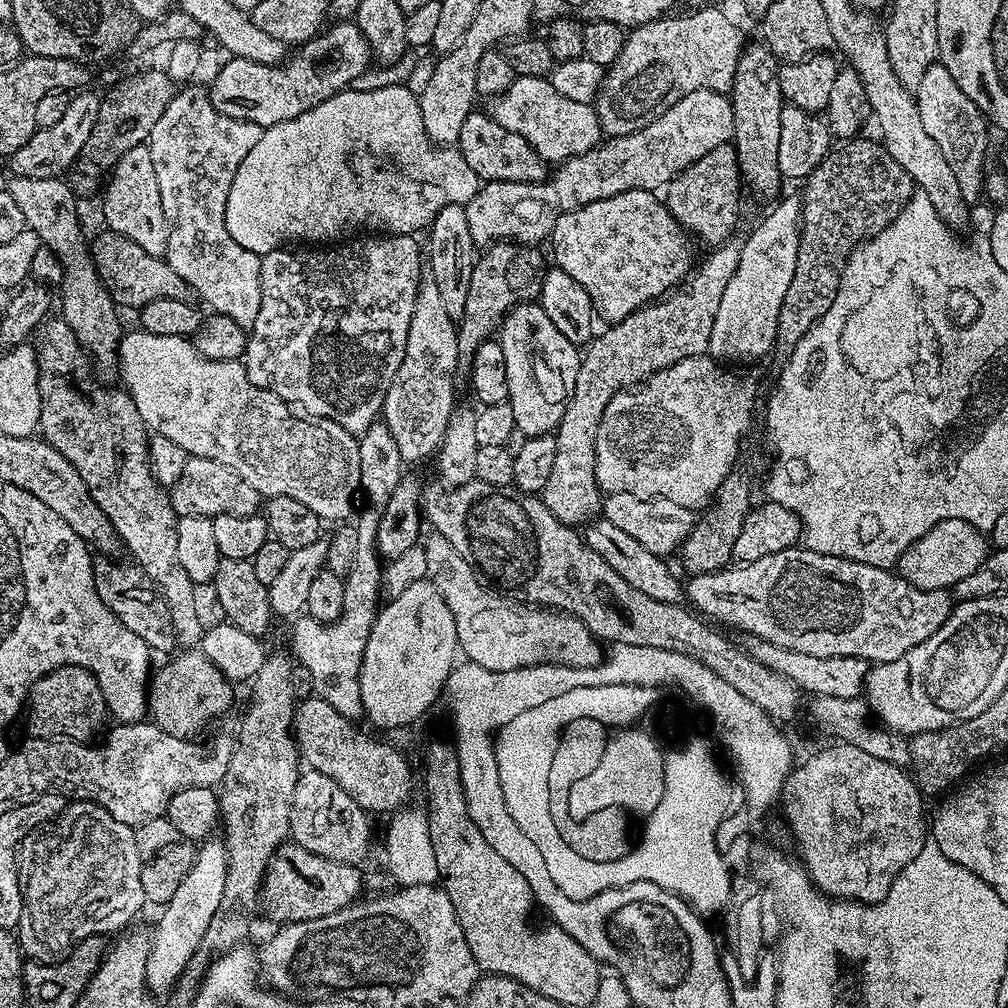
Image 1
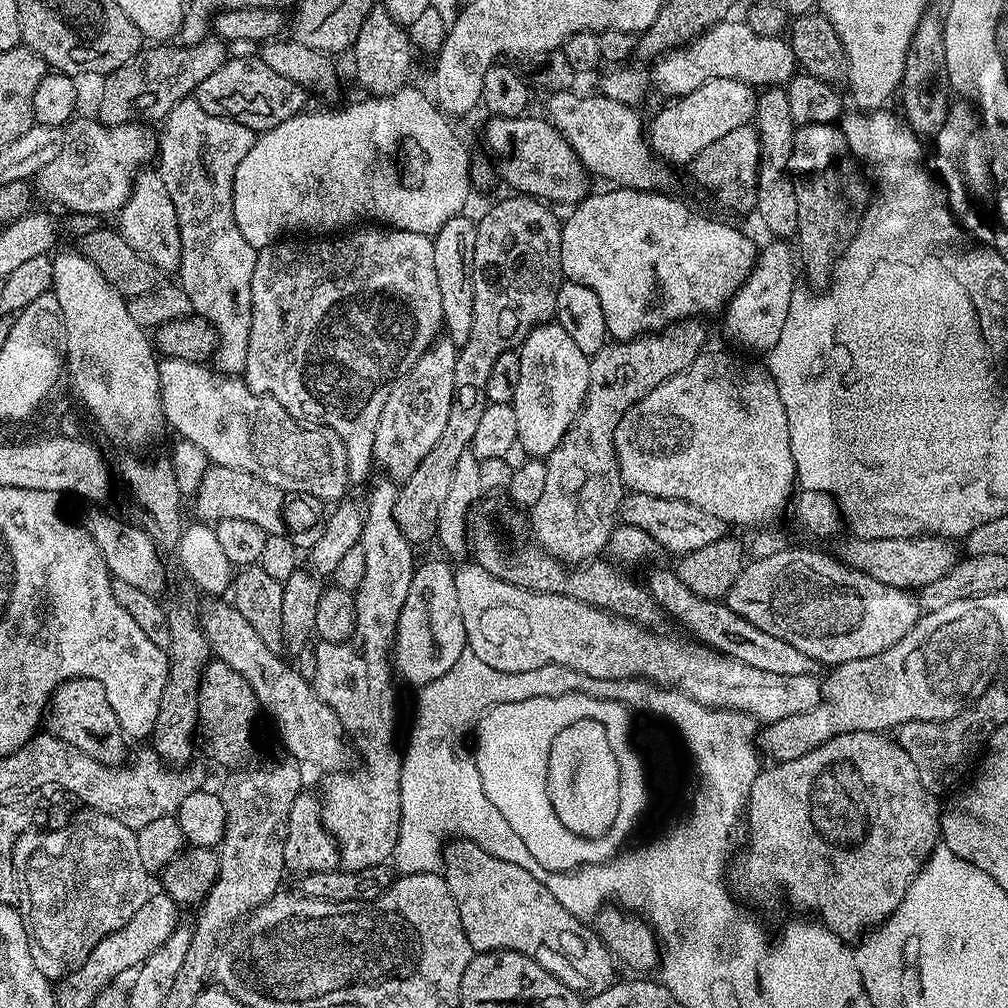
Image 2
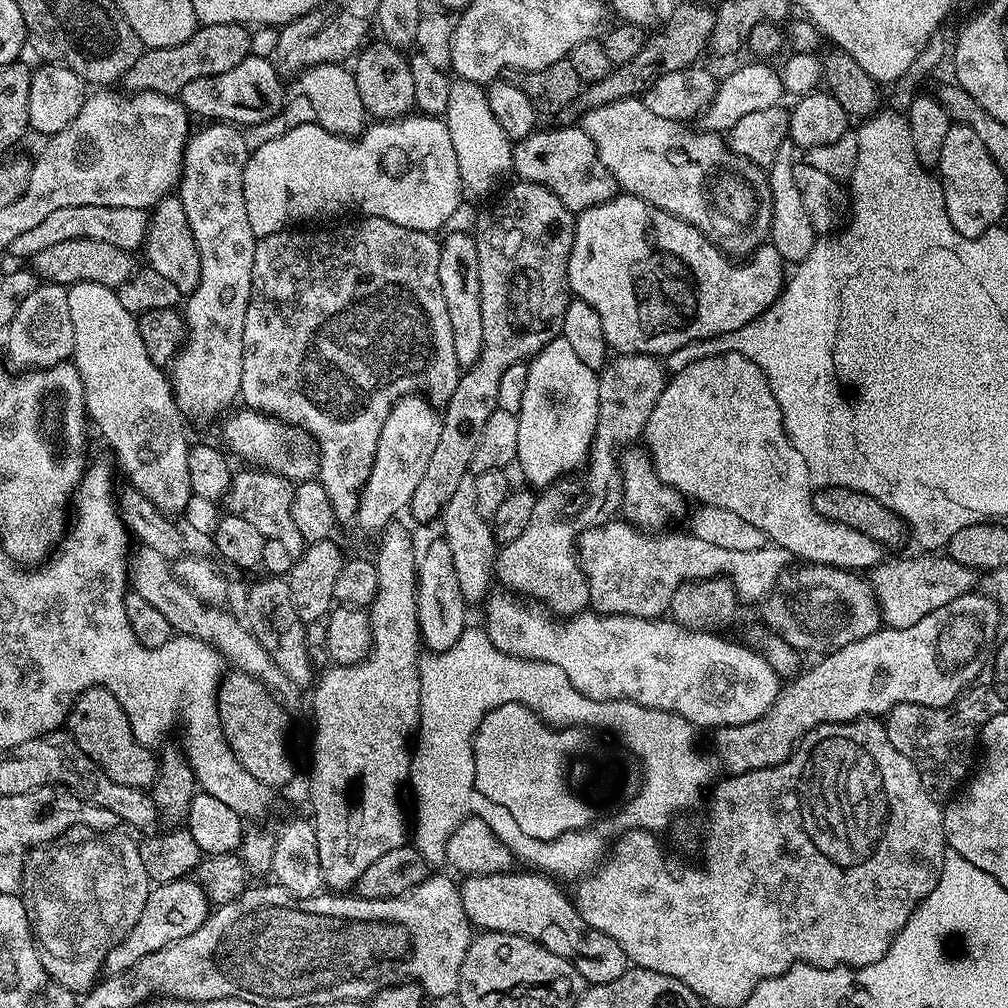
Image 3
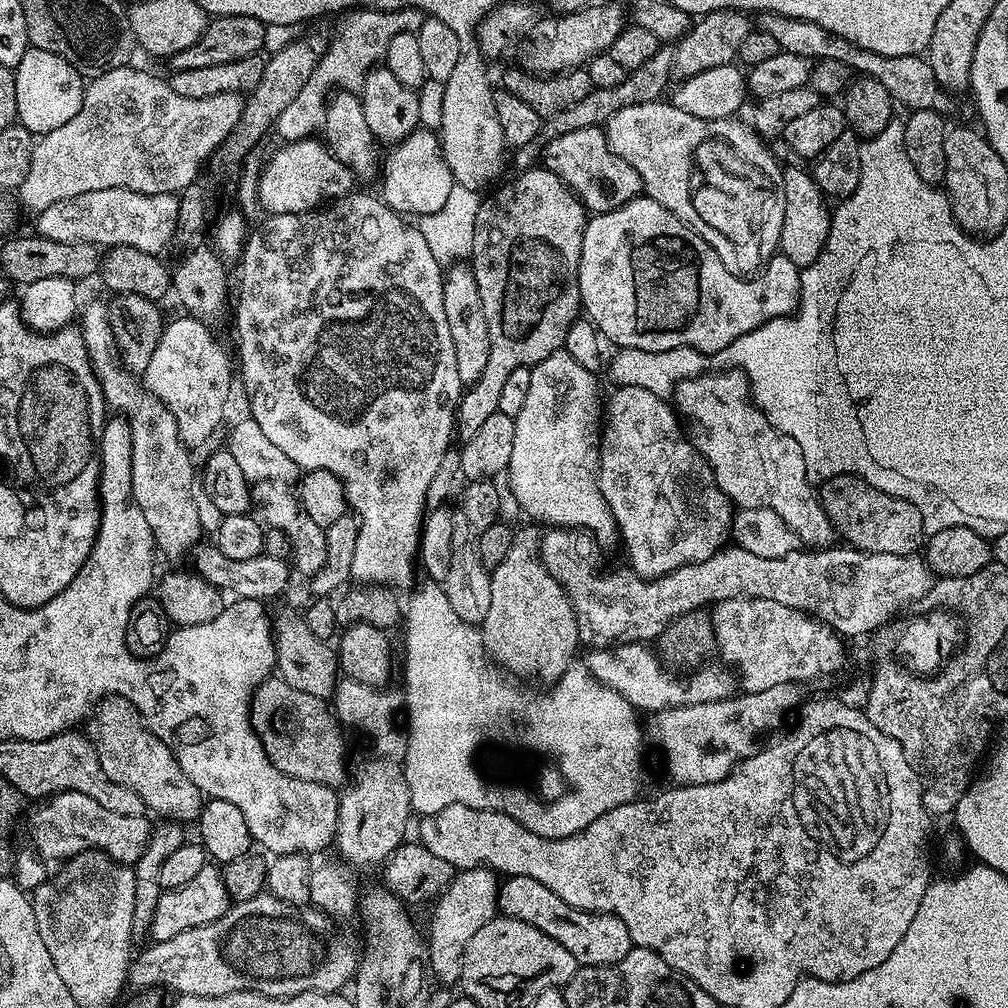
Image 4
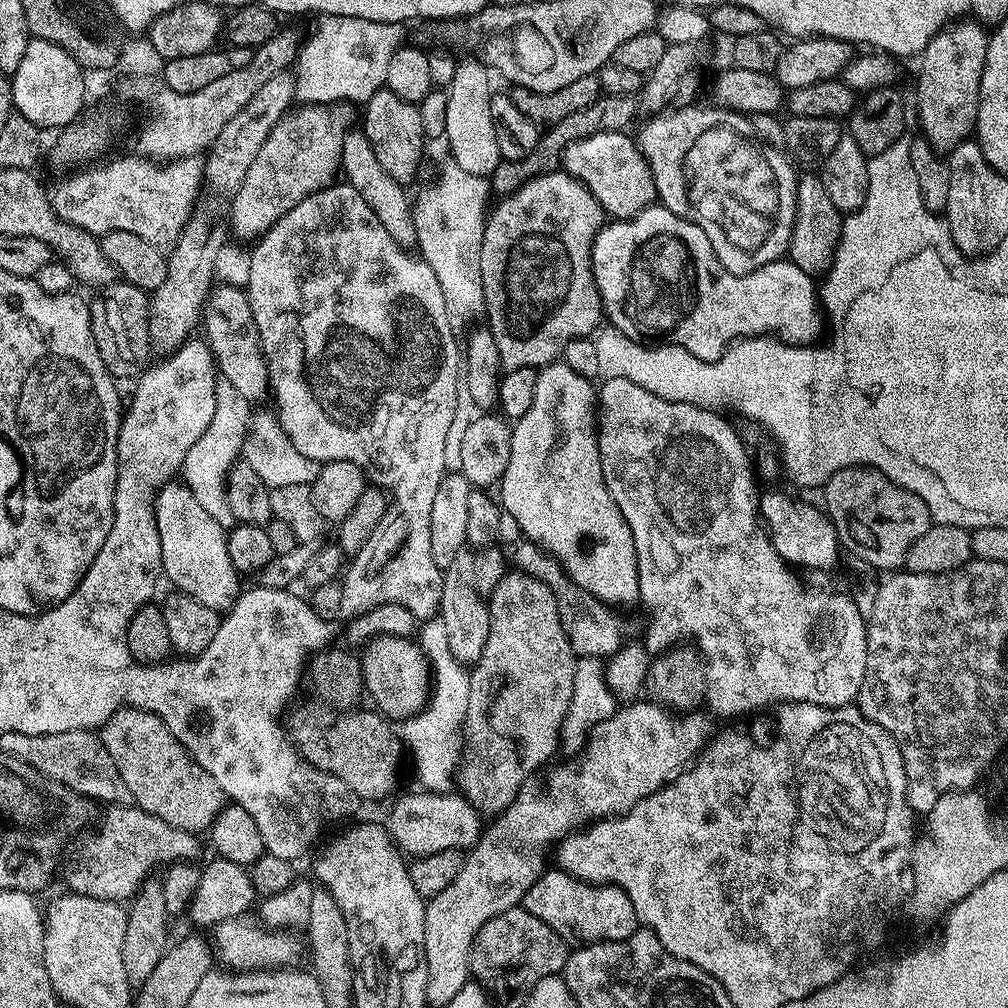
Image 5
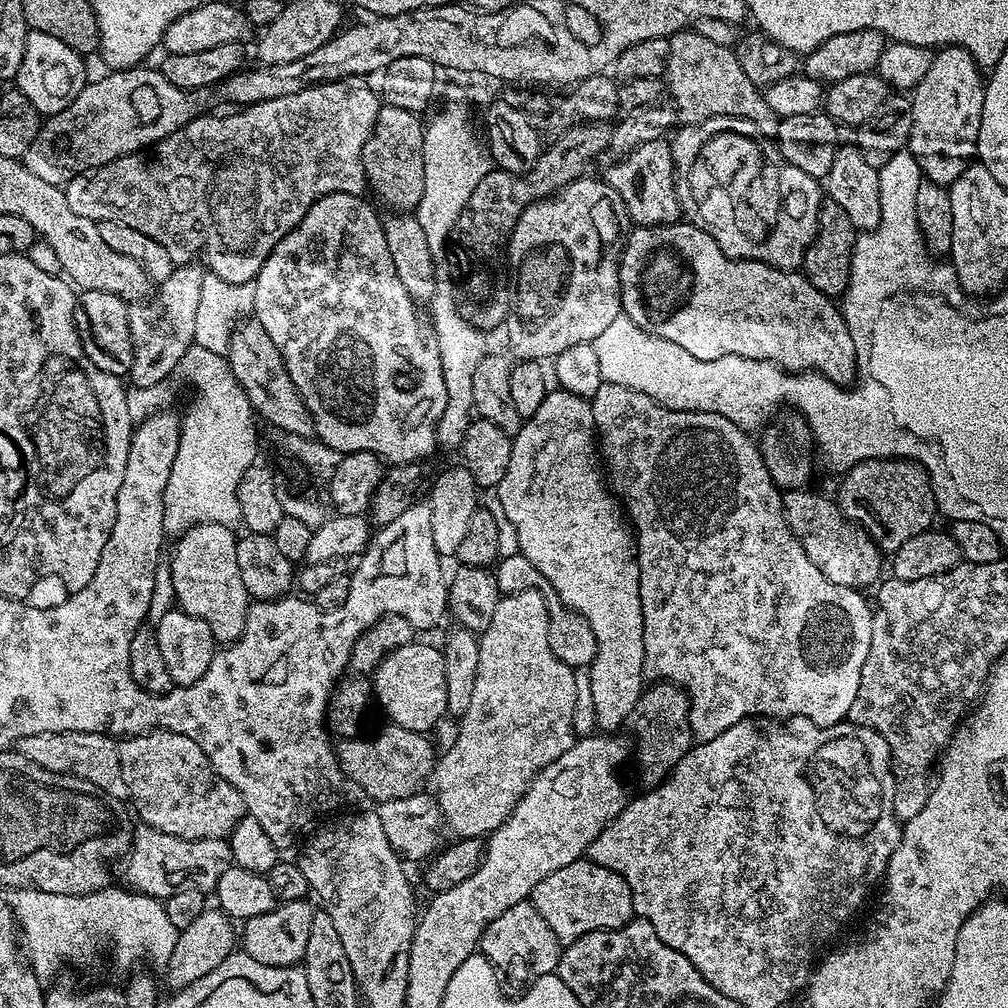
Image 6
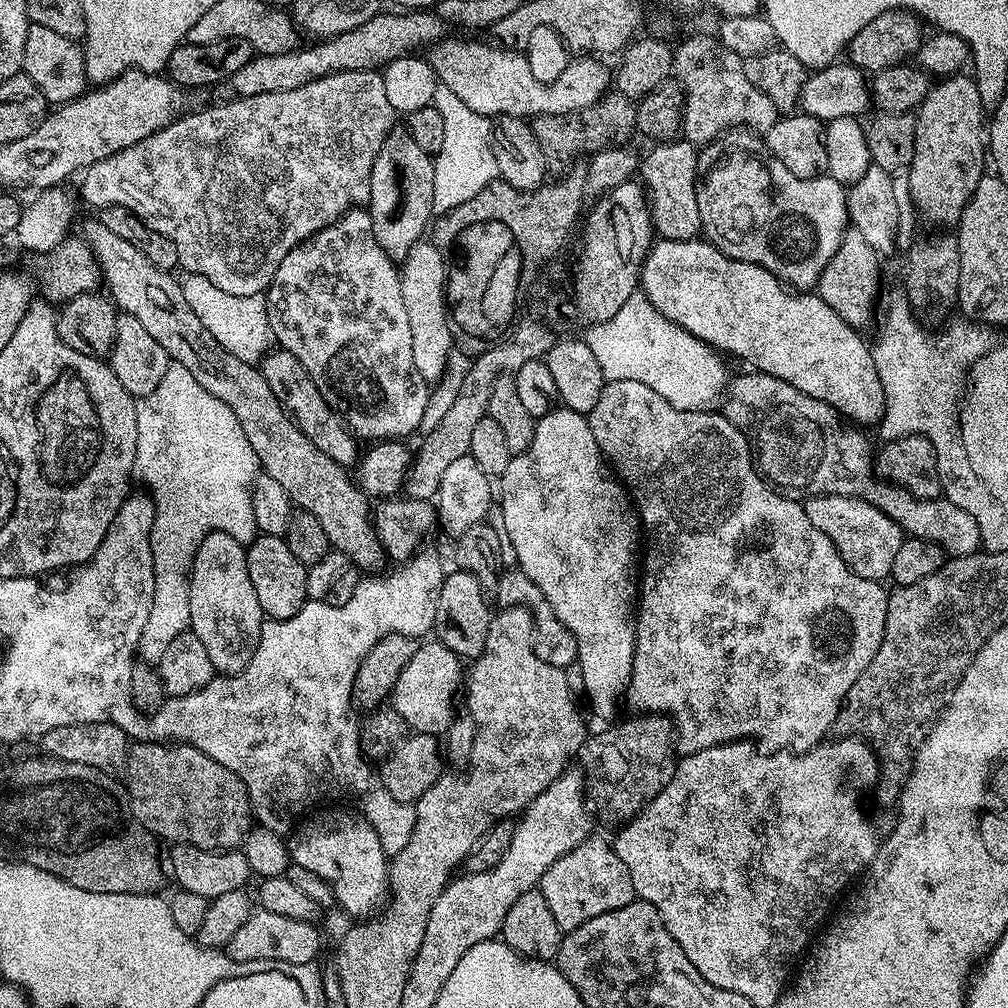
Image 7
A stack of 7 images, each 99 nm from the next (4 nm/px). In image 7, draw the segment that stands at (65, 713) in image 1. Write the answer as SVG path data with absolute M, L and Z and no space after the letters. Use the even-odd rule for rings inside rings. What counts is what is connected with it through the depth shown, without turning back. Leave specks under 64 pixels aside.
M133 743L128 750L127 772L126 787L132 800L134 818L138 818L138 822L142 822L153 836L161 841L169 840L169 845L189 844L211 852L227 852L239 849L254 827L252 799L248 797L244 780L192 744Z

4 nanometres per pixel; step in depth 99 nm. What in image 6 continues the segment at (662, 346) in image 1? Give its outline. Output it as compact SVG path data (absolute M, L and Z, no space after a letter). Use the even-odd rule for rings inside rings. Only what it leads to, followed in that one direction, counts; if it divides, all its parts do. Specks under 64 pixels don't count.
M522 590L501 595L498 606L494 606L490 626L479 633L478 670L470 706L458 720L460 733L456 741L439 753L434 769L436 805L440 807L443 827L447 831L449 828L453 837L487 837L511 814L533 776L550 766L554 758L562 758L578 738L572 729L576 713L576 674L550 650L549 630L542 594Z

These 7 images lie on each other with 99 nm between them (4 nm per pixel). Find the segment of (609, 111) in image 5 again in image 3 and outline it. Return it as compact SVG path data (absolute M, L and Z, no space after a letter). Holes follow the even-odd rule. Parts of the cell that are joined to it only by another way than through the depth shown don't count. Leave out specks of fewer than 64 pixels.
M677 3L668 20L645 39L644 49L636 57L630 58L630 62L625 64L615 65L609 75L601 81L581 87L574 107L569 106L559 113L559 123L564 126L571 125L575 121L572 119L576 116L576 110L578 116L578 113L589 112L592 108L606 106L610 102L643 97L651 84L664 72L695 65L700 60L700 50L703 46L705 48L712 37L715 21L716 14L711 7L708 9L704 4Z

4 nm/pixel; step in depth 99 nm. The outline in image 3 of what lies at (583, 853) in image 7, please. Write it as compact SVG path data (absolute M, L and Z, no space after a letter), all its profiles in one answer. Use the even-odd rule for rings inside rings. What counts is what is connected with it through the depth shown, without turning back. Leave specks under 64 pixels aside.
M513 870L485 876L465 875L459 881L462 906L473 929L528 936L544 944L554 954L569 960L589 985L614 982L614 978L622 978L622 974L630 967L629 958L622 946L618 946L614 938L589 928L578 914L569 893L567 896L551 875L536 870L528 871L532 872Z

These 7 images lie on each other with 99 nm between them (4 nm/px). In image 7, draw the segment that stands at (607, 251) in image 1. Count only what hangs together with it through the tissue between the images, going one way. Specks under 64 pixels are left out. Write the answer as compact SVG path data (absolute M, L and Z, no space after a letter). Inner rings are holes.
M704 238L694 240L657 239L649 248L647 256L644 257L644 264L640 267L640 288L642 294L654 306L654 310L658 310L658 314L662 314L677 327L684 328L689 335L702 341L703 344L715 348L721 354L729 352L730 355L745 360L746 363L752 364L748 366L751 366L757 372L766 372L769 376L778 378L782 382L790 382L790 386L802 390L802 394L810 394L810 398L818 398L823 404L828 404L832 411L841 417L847 418L849 421L851 421L850 419L854 420L855 422L852 422L855 425L875 425L884 415L884 391L882 390L882 382L878 378L878 370L874 366L869 341L867 339L864 341L860 337L863 335L857 329L847 325L817 294L793 294L781 281L777 280L774 274L770 274L770 270L750 262L731 260L726 254L722 254L722 250L718 250Z

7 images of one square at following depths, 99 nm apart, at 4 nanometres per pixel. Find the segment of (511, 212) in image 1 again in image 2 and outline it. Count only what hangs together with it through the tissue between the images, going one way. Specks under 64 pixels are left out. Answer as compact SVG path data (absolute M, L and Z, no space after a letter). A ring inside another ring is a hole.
M714 78L698 90L679 97L668 105L652 120L652 125L647 125L646 139L652 146L652 151L661 160L669 165L691 165L692 160L706 146L718 142L730 130L738 130L738 126L749 123L756 114L756 98L758 92L755 87L734 78Z

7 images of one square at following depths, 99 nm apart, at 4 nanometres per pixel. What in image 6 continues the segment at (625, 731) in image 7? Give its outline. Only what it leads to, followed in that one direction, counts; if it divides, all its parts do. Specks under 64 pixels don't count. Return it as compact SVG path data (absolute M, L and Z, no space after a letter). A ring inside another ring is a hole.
M652 682L641 692L634 710L630 710L627 731L632 731L634 741L634 764L640 771L640 780L645 789L656 787L663 782L674 766L694 746L690 726L690 702L688 693L677 684Z

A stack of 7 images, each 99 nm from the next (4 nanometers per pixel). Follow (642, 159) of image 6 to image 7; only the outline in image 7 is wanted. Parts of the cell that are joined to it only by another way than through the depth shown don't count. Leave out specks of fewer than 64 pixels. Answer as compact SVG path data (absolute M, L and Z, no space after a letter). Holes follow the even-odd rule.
M677 138L671 142L660 142L653 148L656 149L648 157L643 157L638 168L638 176L648 197L655 235L661 240L697 239L702 232L696 197L698 148L683 138Z

